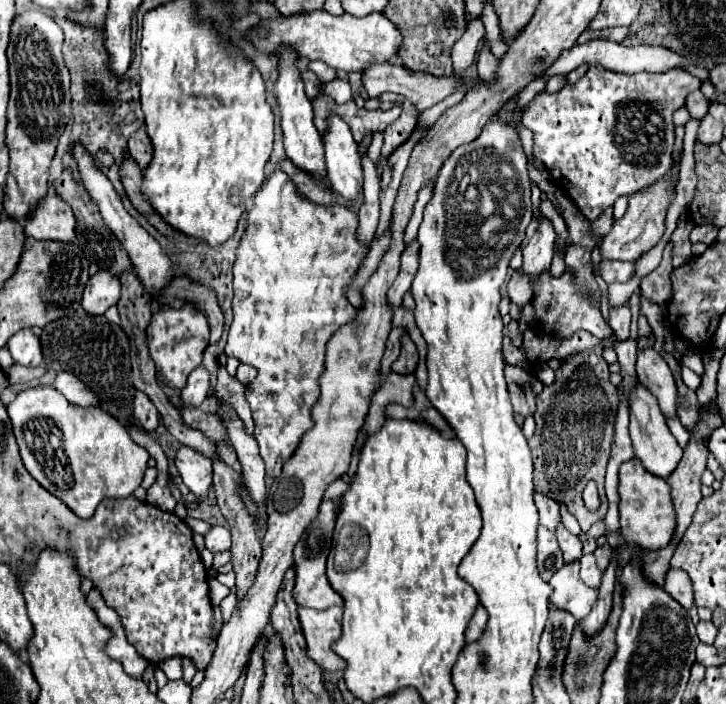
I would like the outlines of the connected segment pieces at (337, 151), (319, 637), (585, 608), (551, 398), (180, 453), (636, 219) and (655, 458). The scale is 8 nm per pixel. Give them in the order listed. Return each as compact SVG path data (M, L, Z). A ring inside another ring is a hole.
M331 116L323 142L331 186L345 200L353 202L363 188L363 170L361 156L357 152L357 144L353 142L349 126L341 118Z
M331 606L327 610L299 608L299 622L307 642L307 656L323 670L343 670L345 664L331 652L331 642L341 636L343 608Z
M579 560L563 564L553 578L549 580L553 586L553 594L549 596L549 602L557 608L563 608L571 612L577 620L585 618L589 610L593 608L599 590L589 588L581 578L579 578Z
M585 350L561 360L559 370L555 372L555 382L543 388L543 392L537 396L537 410L533 414L537 428L529 440L535 464L535 488L541 494L549 494L553 500L565 502L567 510L579 520L583 532L587 532L591 524L603 520L607 514L603 482L613 444L617 404L617 388L609 382L607 362L601 360L601 354L593 354L593 350ZM589 480L595 480L599 488L601 506L597 512L589 512L581 498Z
M181 446L175 454L175 466L179 470L181 480L185 486L197 496L205 496L211 488L211 476L213 476L213 460L203 456L201 452Z
M669 178L665 182L659 182L649 190L649 194L635 194L629 198L629 208L621 220L617 220L611 228L611 232L599 242L601 258L603 260L639 260L647 250L651 250L665 232L665 212L675 198L673 184Z
M637 382L635 390L631 392L629 396L629 408L631 408L631 424L629 424L629 432L631 432L631 440L633 440L633 450L635 450L635 456L643 462L643 466L659 476L659 478L669 478L669 474L677 468L681 456L683 456L683 450L681 446L677 444L677 440L673 438L673 434L669 432L667 424L665 424L665 416L663 412L659 410L659 404L657 404L657 398L653 398L653 394L649 394L649 390L645 386L641 386L641 382ZM637 404L647 404L647 420L645 422L639 422L637 420Z

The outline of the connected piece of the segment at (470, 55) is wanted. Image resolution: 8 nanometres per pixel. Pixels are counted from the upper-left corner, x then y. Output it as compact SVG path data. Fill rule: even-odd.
M481 18L473 20L465 34L455 42L453 50L451 50L451 58L453 58L453 76L455 78L461 78L463 72L477 60L477 46L479 46L479 40L485 36L485 28L483 28L483 22Z

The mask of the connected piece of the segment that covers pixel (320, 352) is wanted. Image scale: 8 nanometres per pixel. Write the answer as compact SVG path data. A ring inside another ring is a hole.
M273 172L263 188L255 194L253 198L253 208L247 212L247 230L243 234L243 240L237 248L237 260L233 264L233 288L235 288L235 296L233 296L233 312L235 312L235 318L233 318L233 324L231 324L231 330L229 330L229 340L227 340L227 346L225 346L225 354L227 356L235 356L237 360L241 360L243 364L251 364L257 368L257 378L247 384L247 390L245 390L245 398L251 406L251 412L253 412L253 420L255 420L255 440L259 444L259 452L261 452L261 458L265 460L265 466L267 466L267 476L271 478L277 478L277 474L281 474L281 466L285 464L285 458L289 458L289 454L293 454L293 450L297 448L297 442L301 440L301 436L313 426L313 418L311 418L311 408L315 406L315 402L319 400L319 390L317 390L317 382L319 382L319 376L323 372L323 362L325 362L325 344L327 340L333 336L333 332L343 326L345 322L351 322L355 318L355 308L349 304L349 300L345 298L345 288L349 286L351 278L357 274L367 250L357 242L355 238L355 232L357 232L357 224L359 224L359 218L353 210L345 208L345 206L339 206L339 204L313 204L313 202L305 202L305 198L297 198L297 192L293 190L293 182L289 182L289 178L285 178L283 172Z

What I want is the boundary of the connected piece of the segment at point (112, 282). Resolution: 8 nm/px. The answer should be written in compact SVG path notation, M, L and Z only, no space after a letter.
M99 270L87 280L81 306L87 314L101 316L109 306L117 304L119 292L121 292L119 278L109 270Z

